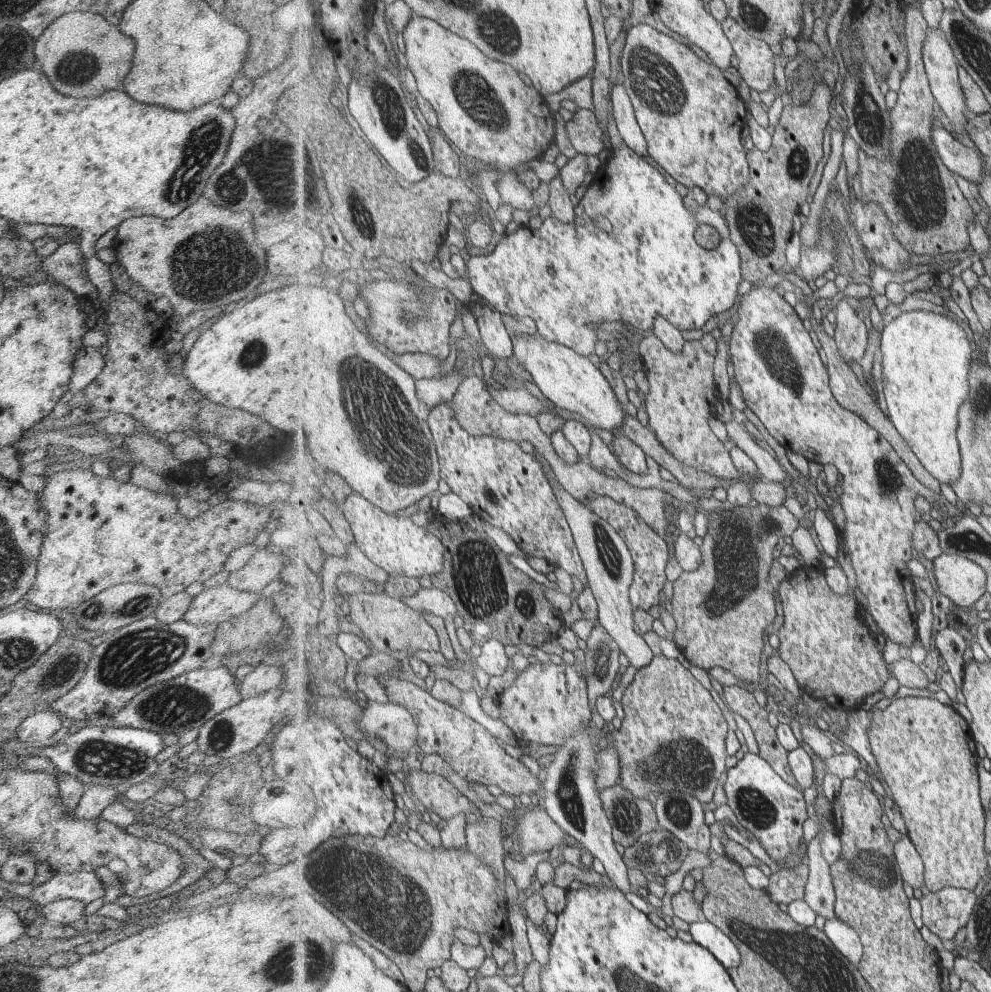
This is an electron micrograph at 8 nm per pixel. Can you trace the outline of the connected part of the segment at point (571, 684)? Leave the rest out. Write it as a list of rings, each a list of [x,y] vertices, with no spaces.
[[[580,663],[577,668],[567,664],[535,664],[521,672],[513,684],[502,692],[497,700],[500,720],[511,730],[520,746],[553,744],[559,747],[573,736],[573,732],[591,722],[583,670]]]

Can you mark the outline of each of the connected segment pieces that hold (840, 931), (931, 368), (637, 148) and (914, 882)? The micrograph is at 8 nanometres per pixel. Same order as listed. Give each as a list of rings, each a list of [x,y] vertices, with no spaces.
[[[839,916],[826,919],[822,929],[853,964],[860,964],[864,955],[864,944],[857,930],[850,927]]]
[[[911,311],[908,313],[901,314],[897,319],[893,320],[891,323],[887,324],[883,330],[881,336],[881,347],[878,351],[878,356],[880,357],[881,367],[883,368],[883,377],[886,378],[886,385],[883,385],[883,396],[885,398],[889,418],[893,421],[893,424],[898,428],[901,436],[907,441],[907,444],[912,448],[913,452],[919,457],[921,464],[929,470],[929,472],[938,478],[943,484],[949,486],[954,485],[959,478],[961,478],[961,450],[959,450],[959,442],[957,442],[957,428],[959,428],[959,408],[965,404],[965,400],[969,400],[969,372],[971,372],[971,362],[975,358],[973,351],[973,346],[971,346],[971,340],[969,340],[969,333],[965,332],[965,328],[947,318],[947,316],[942,316],[941,314],[936,314],[931,311]]]
[[[623,80],[611,89],[611,105],[618,132],[624,138],[624,142],[639,156],[647,156],[645,135],[641,132],[641,126],[637,124],[634,104]]]
[[[903,836],[894,846],[896,862],[901,871],[901,876],[915,891],[919,886],[926,884],[926,868],[918,847],[911,838]]]

